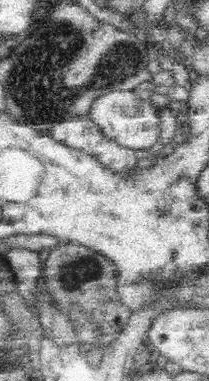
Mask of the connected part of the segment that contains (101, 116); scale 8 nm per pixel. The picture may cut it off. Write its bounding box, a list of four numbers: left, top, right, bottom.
[89,90,162,149]

